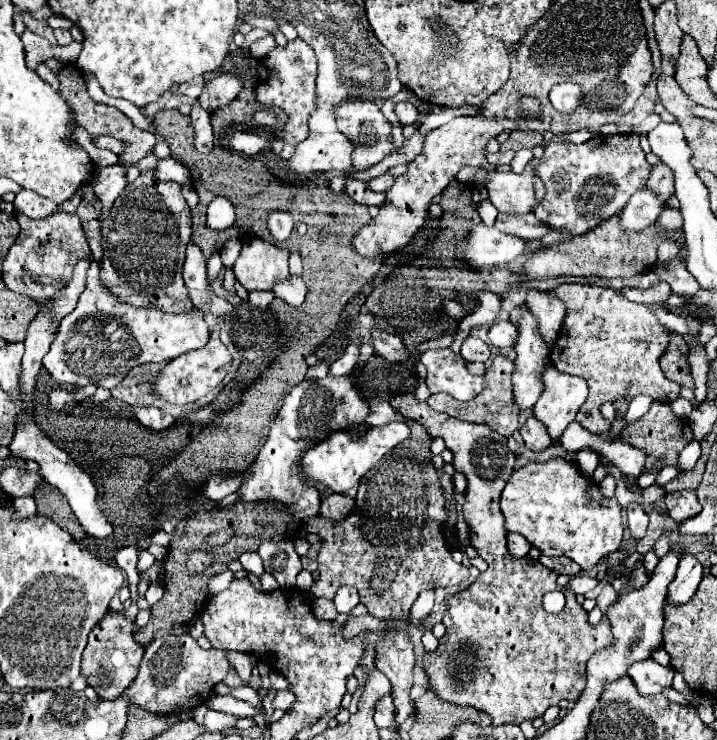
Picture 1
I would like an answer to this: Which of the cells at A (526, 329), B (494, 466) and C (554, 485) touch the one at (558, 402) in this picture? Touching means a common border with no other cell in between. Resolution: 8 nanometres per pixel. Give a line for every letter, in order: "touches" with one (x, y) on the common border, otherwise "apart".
A: touches (542, 387)
B: apart
C: apart

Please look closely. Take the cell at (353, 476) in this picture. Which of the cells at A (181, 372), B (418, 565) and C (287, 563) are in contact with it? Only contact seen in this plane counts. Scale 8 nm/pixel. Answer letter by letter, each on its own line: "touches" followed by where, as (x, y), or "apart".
A: apart
B: touches (384, 455)
C: apart

